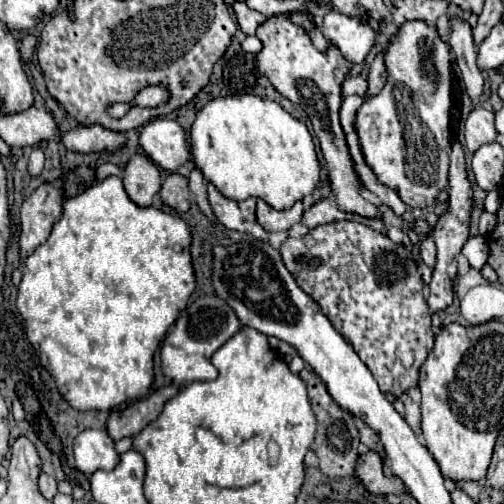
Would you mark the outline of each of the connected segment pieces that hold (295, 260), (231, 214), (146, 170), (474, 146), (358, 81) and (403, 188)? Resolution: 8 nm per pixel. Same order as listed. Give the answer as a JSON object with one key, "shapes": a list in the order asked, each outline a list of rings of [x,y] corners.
{"shapes":[[[[333,222],[309,230],[301,238],[289,238],[281,246],[281,256],[287,270],[303,292],[307,292],[331,320],[333,328],[355,348],[359,358],[367,364],[381,392],[401,396],[417,386],[417,374],[433,348],[431,314],[425,300],[425,284],[417,270],[417,260],[403,246],[395,244],[381,232],[371,230],[359,222]]],[[[211,182],[207,186],[207,190],[209,190],[209,204],[211,204],[217,220],[225,228],[253,234],[257,240],[263,240],[263,242],[269,240],[269,234],[255,222],[257,198],[247,198],[247,200],[241,200],[241,202],[229,200]]],[[[135,154],[129,158],[123,174],[123,184],[129,198],[139,206],[151,206],[153,196],[161,188],[161,176],[155,162],[145,154]]],[[[475,108],[465,124],[465,142],[469,152],[477,152],[483,144],[493,142],[497,138],[497,130],[493,126],[495,114],[485,108]]],[[[361,75],[358,76],[347,76],[345,82],[343,82],[343,96],[347,94],[358,94],[360,96],[365,96],[368,88],[367,79],[363,78]]],[[[409,20],[409,22],[403,22],[395,36],[391,38],[391,42],[385,46],[383,50],[383,62],[385,62],[385,68],[387,68],[387,82],[383,86],[383,90],[371,98],[371,100],[365,100],[365,104],[357,110],[357,120],[355,120],[355,128],[357,128],[357,136],[359,136],[359,144],[361,144],[361,152],[365,156],[365,162],[369,164],[369,168],[375,172],[377,180],[385,186],[389,186],[391,190],[395,190],[399,194],[399,198],[411,206],[411,208],[425,208],[425,206],[431,206],[435,204],[437,200],[437,194],[447,186],[447,170],[449,170],[449,152],[451,152],[451,140],[449,140],[449,118],[451,118],[451,82],[453,82],[453,62],[455,62],[455,56],[451,52],[451,46],[439,36],[437,28],[429,22],[423,22],[423,20]]]]}

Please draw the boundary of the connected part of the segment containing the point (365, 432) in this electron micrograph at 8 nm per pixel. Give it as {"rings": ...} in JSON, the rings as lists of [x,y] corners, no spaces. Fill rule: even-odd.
{"rings":[[[361,424],[359,428],[359,434],[361,434],[361,442],[369,446],[369,450],[375,450],[379,454],[383,454],[383,444],[379,444],[379,436],[373,428],[369,428],[367,424]]]}

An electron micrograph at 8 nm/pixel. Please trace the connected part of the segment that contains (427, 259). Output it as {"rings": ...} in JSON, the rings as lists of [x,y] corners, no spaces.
{"rings":[[[427,236],[423,242],[421,242],[421,260],[427,264],[427,266],[435,266],[435,242],[431,240],[431,236]]]}

